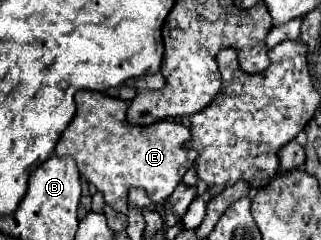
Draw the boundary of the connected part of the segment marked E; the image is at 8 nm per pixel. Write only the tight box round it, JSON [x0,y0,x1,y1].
[54,90,198,214]

